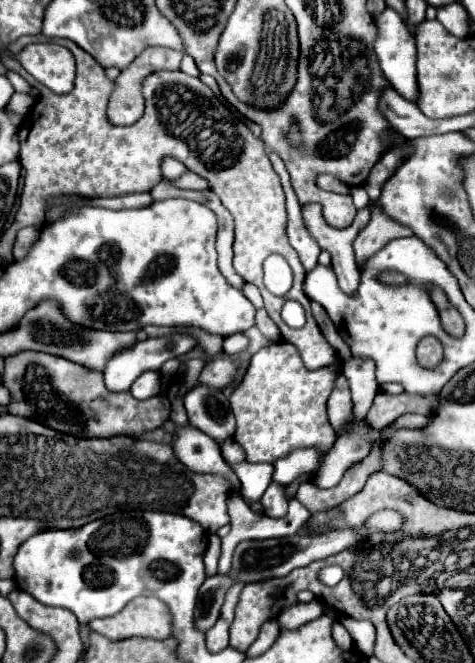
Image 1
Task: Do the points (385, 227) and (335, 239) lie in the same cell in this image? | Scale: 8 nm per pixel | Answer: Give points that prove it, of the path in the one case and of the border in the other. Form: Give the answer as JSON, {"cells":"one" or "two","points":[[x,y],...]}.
{"cells":"two","points":[[360,267],[358,267],[356,261],[353,242],[369,223],[371,205]]}

